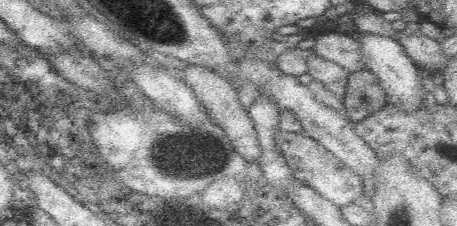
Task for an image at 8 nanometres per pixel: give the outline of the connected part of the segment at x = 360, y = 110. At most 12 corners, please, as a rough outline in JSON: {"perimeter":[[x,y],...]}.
{"perimeter":[[368,67],[350,73],[341,102],[352,122],[388,104]]}

